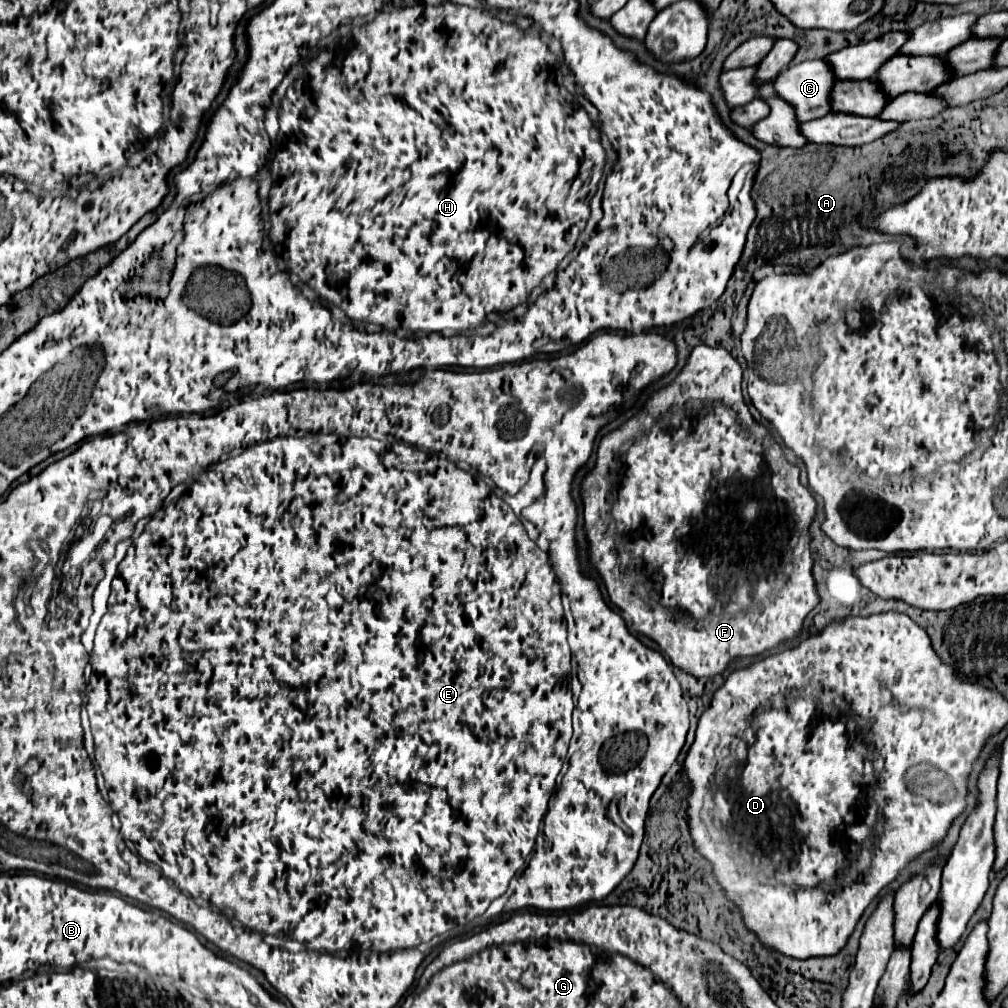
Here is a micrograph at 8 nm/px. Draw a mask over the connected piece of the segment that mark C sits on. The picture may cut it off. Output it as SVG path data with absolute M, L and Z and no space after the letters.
M810 60L810 62L798 64L798 66L790 66L772 80L776 94L784 102L794 106L798 122L816 120L830 112L830 88L834 86L834 82L836 82L836 78L832 74L832 68L824 60Z

